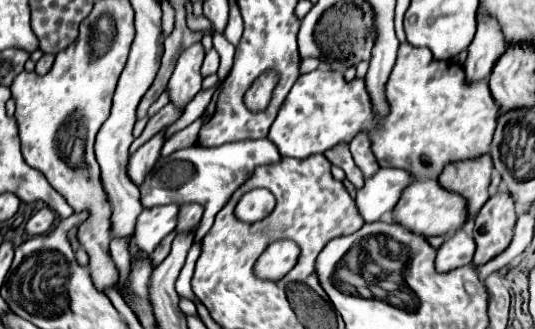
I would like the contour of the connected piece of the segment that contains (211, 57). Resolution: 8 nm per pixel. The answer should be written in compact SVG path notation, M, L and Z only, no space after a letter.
M211 50L211 52L205 56L205 60L203 60L201 76L205 78L205 76L209 76L209 74L215 74L217 68L219 68L219 54L217 54L217 50Z

